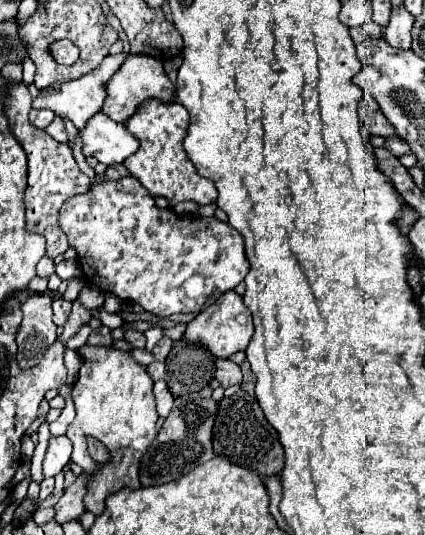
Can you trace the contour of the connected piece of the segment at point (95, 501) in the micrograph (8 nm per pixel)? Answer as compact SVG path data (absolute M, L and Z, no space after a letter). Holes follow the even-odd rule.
M80 347L82 367L78 379L72 387L72 399L76 405L76 419L68 425L66 437L72 441L72 461L82 467L82 473L88 475L88 493L84 497L86 511L100 515L104 511L104 501L108 495L136 485L140 489L140 459L146 449L154 443L158 429L158 413L152 395L152 379L146 373L146 367L136 363L126 351L116 351L114 347ZM92 435L102 441L108 451L108 463L96 463L88 451L84 437Z

